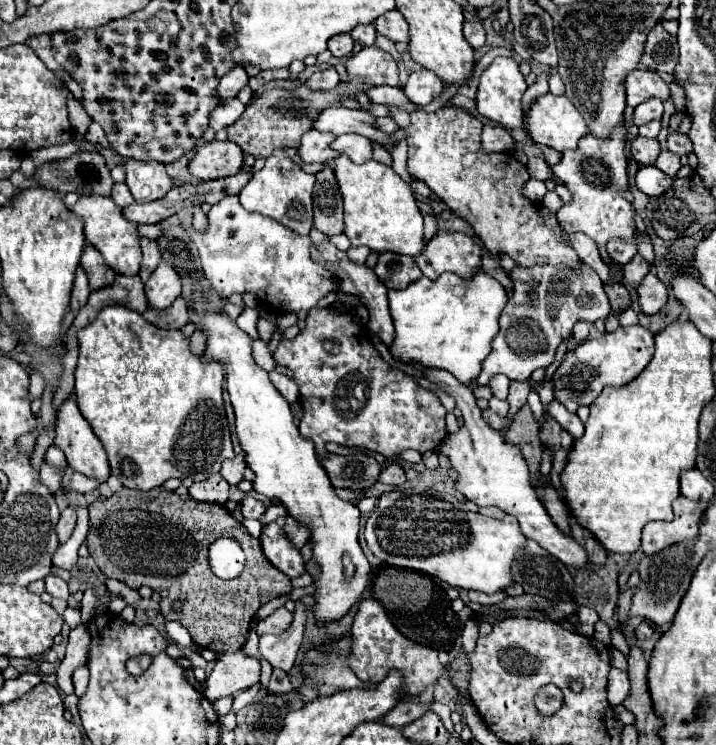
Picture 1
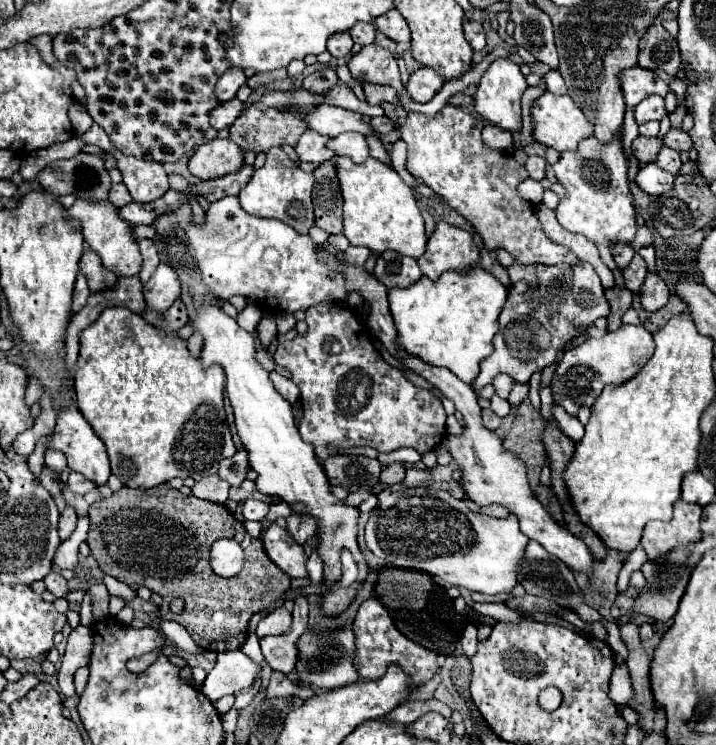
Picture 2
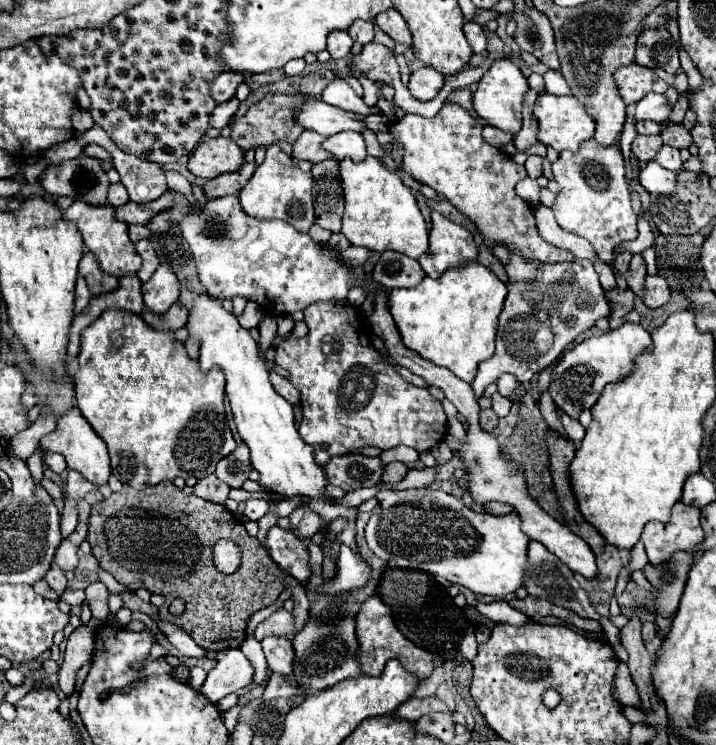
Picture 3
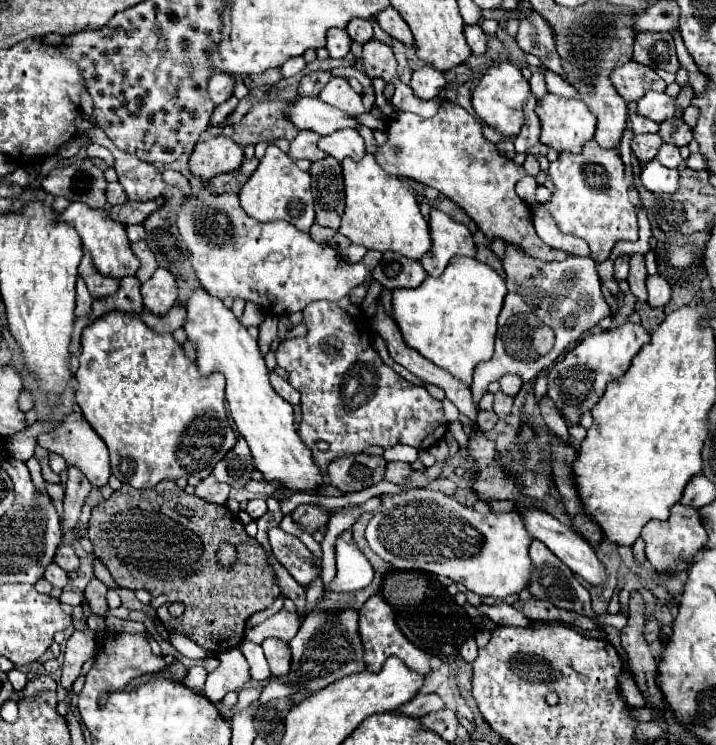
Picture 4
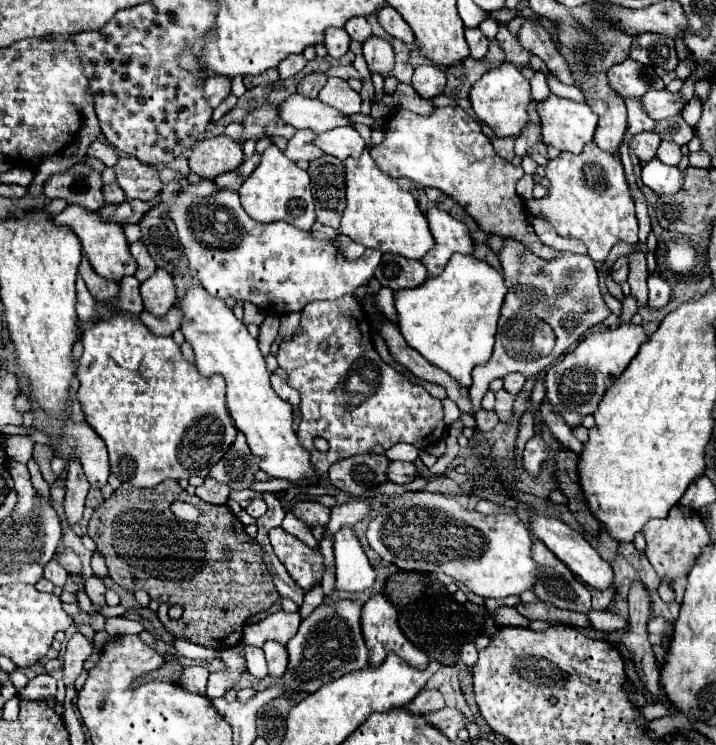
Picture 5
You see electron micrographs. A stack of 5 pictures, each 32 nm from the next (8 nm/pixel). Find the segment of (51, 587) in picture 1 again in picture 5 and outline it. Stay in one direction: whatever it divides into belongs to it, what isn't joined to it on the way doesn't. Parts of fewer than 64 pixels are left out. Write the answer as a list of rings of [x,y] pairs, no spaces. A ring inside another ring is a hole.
[[[52,558],[52,562],[48,562],[46,568],[44,568],[44,578],[48,578],[54,586],[62,588],[68,580],[68,572],[56,562],[56,558]]]

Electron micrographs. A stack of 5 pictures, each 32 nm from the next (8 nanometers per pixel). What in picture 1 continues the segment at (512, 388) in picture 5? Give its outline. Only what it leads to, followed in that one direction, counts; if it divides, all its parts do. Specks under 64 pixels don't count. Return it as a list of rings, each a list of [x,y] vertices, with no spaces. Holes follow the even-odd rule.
[[[496,374],[488,386],[492,388],[492,396],[500,398],[500,400],[506,400],[508,396],[508,386],[510,386],[510,378],[504,378],[504,374]]]

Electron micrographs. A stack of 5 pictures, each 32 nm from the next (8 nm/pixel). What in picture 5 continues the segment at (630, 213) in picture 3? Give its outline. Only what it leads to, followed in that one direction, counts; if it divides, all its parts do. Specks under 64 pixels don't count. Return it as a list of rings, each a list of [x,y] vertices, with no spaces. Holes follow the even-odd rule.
[[[588,142],[580,154],[562,152],[546,166],[546,178],[550,180],[548,196],[542,200],[526,200],[526,208],[532,216],[544,216],[558,230],[560,236],[578,238],[586,244],[588,256],[602,264],[608,258],[612,246],[620,240],[638,242],[638,222],[634,214],[634,202],[624,176],[622,162],[616,154],[608,154]]]

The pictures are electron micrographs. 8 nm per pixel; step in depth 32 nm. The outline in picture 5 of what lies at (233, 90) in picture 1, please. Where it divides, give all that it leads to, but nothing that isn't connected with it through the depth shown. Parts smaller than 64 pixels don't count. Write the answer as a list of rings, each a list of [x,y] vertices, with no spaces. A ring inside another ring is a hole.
[[[208,76],[204,86],[204,96],[210,100],[212,108],[216,108],[228,94],[230,94],[232,82],[226,76]]]

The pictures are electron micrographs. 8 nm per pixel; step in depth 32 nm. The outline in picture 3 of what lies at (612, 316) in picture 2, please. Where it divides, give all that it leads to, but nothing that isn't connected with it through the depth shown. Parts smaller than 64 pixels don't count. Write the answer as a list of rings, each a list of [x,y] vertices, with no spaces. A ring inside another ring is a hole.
[[[610,290],[606,292],[608,300],[610,300],[610,306],[612,306],[612,314],[608,316],[610,320],[610,328],[618,328],[622,322],[624,322],[624,316],[634,308],[634,294],[630,290]]]

